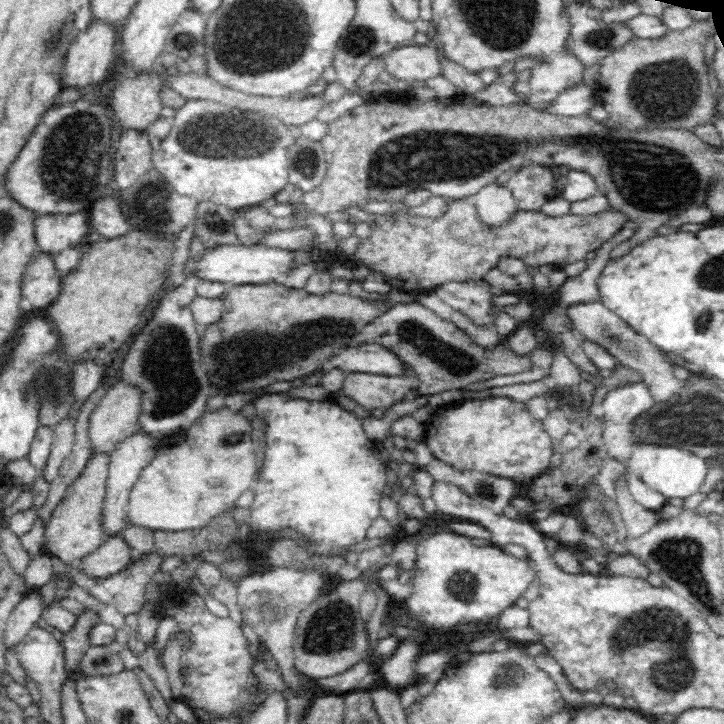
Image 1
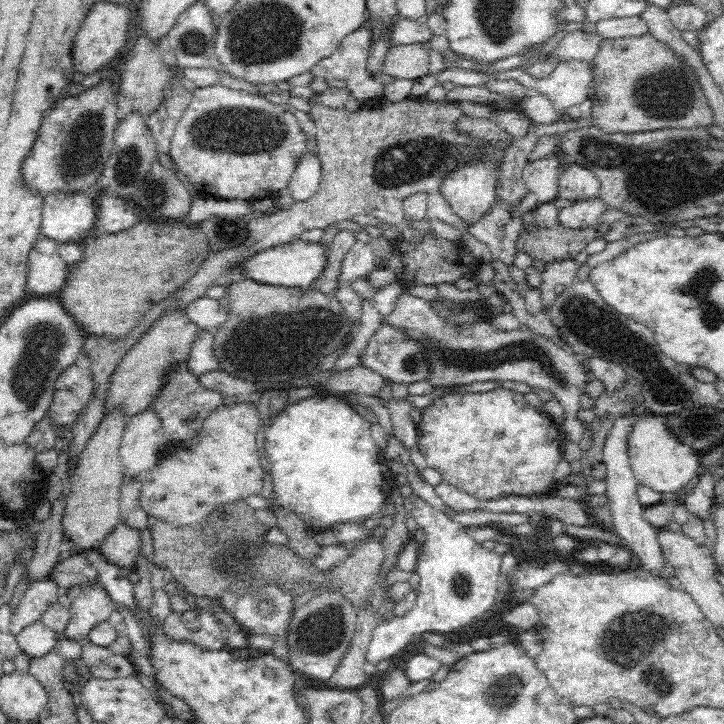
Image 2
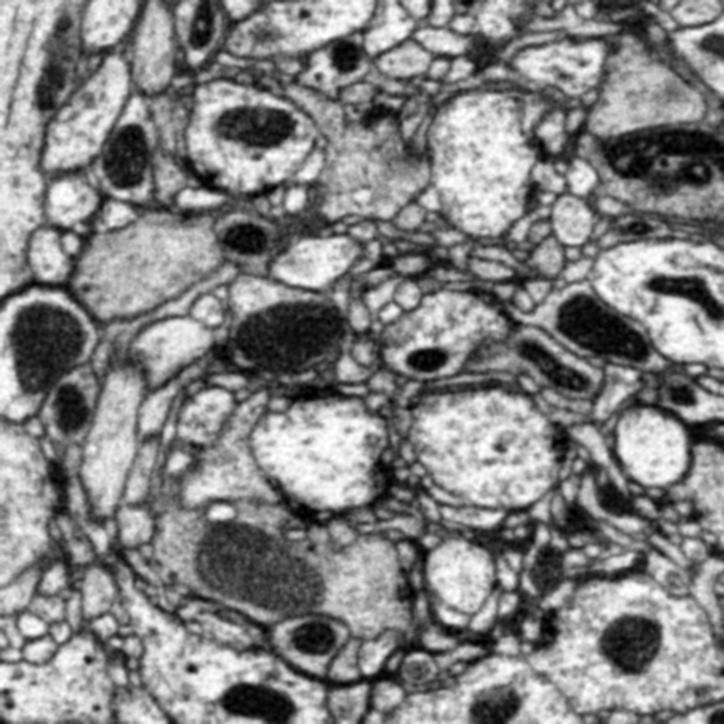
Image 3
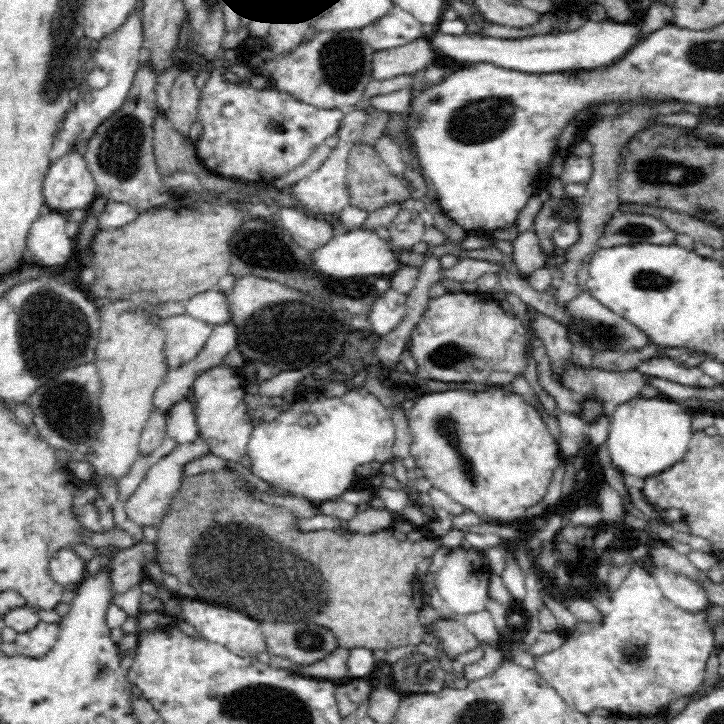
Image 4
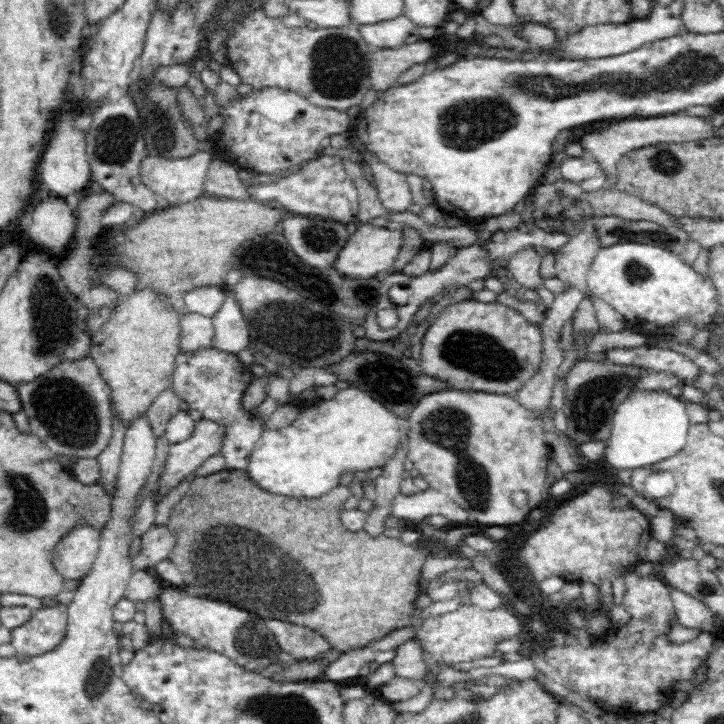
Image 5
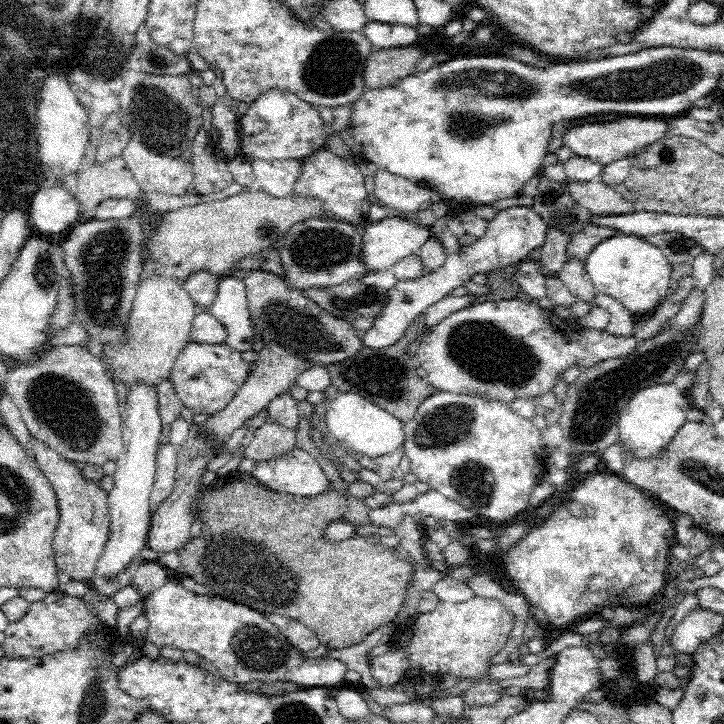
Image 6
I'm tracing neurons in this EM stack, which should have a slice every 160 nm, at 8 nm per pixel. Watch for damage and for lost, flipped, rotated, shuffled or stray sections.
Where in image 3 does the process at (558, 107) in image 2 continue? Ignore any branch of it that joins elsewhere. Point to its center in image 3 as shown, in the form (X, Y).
(574, 67)

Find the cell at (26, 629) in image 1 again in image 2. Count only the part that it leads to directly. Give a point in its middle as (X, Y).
(41, 595)

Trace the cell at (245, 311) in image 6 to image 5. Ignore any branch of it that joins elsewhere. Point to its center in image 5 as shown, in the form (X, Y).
(231, 331)

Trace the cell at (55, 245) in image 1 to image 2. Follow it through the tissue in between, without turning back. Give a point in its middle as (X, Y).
(64, 218)

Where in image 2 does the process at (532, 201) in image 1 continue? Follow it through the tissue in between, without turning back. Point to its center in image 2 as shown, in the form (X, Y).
(541, 178)

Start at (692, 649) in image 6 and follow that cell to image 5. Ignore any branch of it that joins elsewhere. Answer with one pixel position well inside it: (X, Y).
(693, 614)

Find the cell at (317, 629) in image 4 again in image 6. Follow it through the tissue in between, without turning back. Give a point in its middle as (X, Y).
(299, 636)

